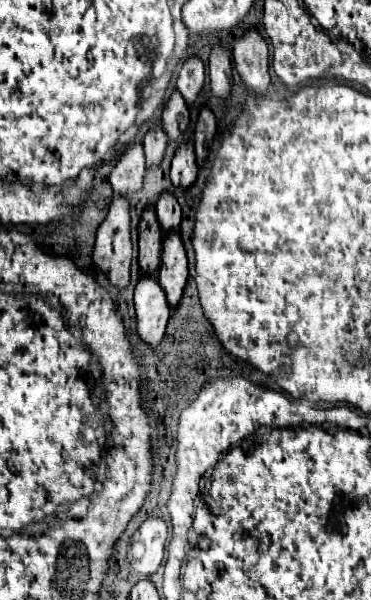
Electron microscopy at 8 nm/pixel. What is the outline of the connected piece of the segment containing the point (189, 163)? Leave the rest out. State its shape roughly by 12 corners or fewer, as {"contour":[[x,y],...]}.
{"contour":[[185,142],[171,162],[171,182],[187,190],[197,180],[193,144]]}

